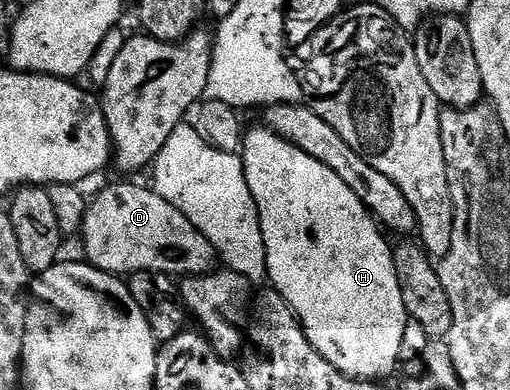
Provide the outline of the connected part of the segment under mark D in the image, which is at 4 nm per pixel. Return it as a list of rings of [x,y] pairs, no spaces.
[[[108,185],[95,198],[89,200],[82,238],[84,237],[84,253],[89,262],[103,273],[113,275],[131,275],[134,273],[166,273],[173,279],[186,277],[202,277],[217,268],[218,254],[216,248],[162,195],[156,193],[155,188],[143,189],[140,185]]]

